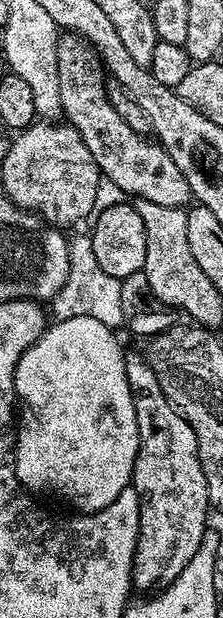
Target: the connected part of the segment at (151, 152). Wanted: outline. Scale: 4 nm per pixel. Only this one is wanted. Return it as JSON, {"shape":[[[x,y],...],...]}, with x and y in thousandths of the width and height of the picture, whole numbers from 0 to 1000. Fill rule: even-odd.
{"shape":[[[314,52],[274,58],[260,70],[260,134],[269,173],[300,201],[332,204],[350,218],[368,218],[368,231],[386,231],[404,251],[422,251],[422,264],[439,264],[453,282],[480,291],[489,286],[547,311],[596,312],[596,320],[632,325],[726,328],[726,335],[785,338],[848,330],[843,298],[780,257],[762,257],[749,244],[695,227],[601,214],[502,172],[484,159],[466,100],[381,60],[345,60]]]}

